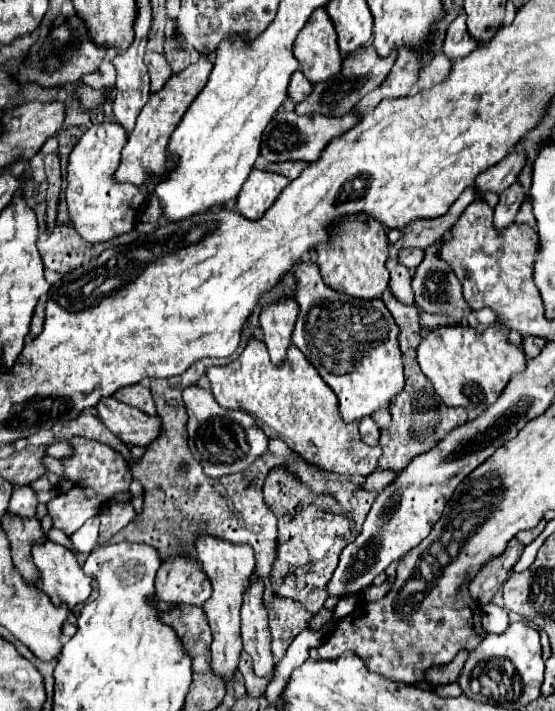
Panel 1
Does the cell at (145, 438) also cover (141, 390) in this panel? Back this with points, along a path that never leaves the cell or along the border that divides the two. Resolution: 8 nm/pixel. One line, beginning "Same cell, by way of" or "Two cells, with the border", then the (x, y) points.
Two cells, with the border (114, 396), (119, 401), (144, 411), (147, 415), (158, 416)

